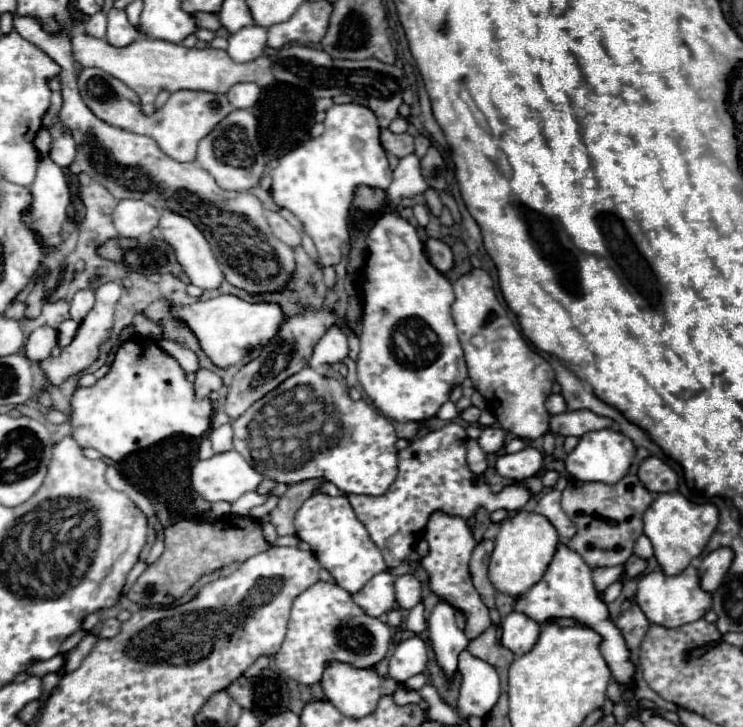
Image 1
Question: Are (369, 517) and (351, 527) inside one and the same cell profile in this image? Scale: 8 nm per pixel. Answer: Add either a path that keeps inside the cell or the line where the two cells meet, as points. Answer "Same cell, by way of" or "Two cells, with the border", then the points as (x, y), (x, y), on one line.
Two cells, with the border (346, 495), (352, 509), (355, 511), (357, 520), (365, 526), (371, 540), (381, 550), (384, 563), (388, 566), (388, 569)

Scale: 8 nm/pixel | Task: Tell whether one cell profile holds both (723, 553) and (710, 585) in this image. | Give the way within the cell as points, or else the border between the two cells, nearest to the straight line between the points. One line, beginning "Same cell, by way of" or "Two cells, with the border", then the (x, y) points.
Same cell, by way of (719, 562)

